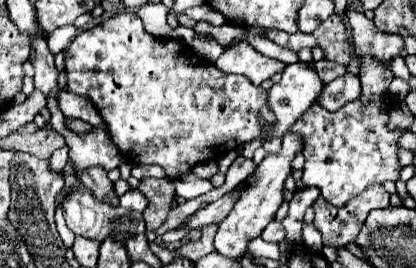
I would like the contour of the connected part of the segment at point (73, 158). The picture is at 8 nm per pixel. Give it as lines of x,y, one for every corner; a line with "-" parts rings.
54,96
48,98
48,110
50,110
50,124
56,132
60,132
66,138
66,144
70,148
70,162
76,172
84,172
90,166
102,166
106,172
118,168
122,154
120,150
110,142
106,136
106,128
98,126
90,134
76,134
64,126
64,114
58,108
58,102

